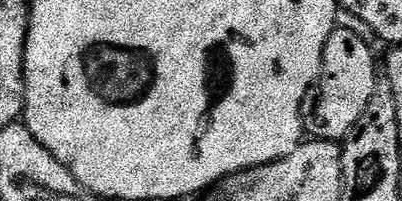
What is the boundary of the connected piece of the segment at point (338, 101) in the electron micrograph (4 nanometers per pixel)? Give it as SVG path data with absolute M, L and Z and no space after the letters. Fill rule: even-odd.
M337 29L330 35L326 43L324 52L324 62L320 67L320 80L318 82L318 93L320 89L320 102L316 105L316 117L320 122L316 126L311 126L310 133L318 141L343 142L348 134L356 128L356 124L362 119L366 107L370 107L370 99L374 95L378 84L376 78L376 57L372 54L372 49L355 33L352 29Z

